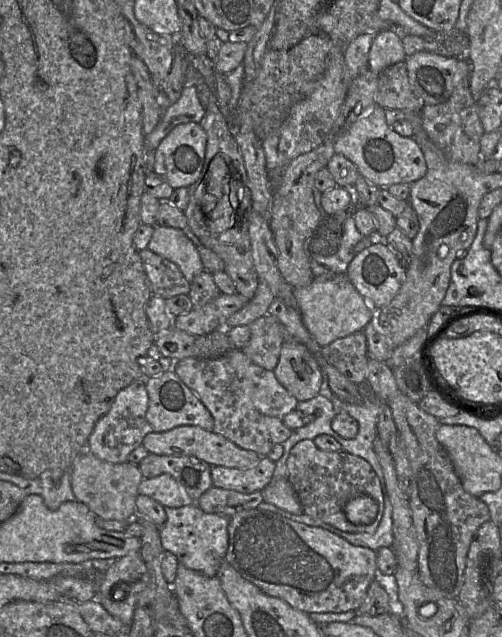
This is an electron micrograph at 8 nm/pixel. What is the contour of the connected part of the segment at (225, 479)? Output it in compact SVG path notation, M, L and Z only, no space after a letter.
M268 457L250 468L211 466L212 486L240 493L263 491L272 481L275 462Z

